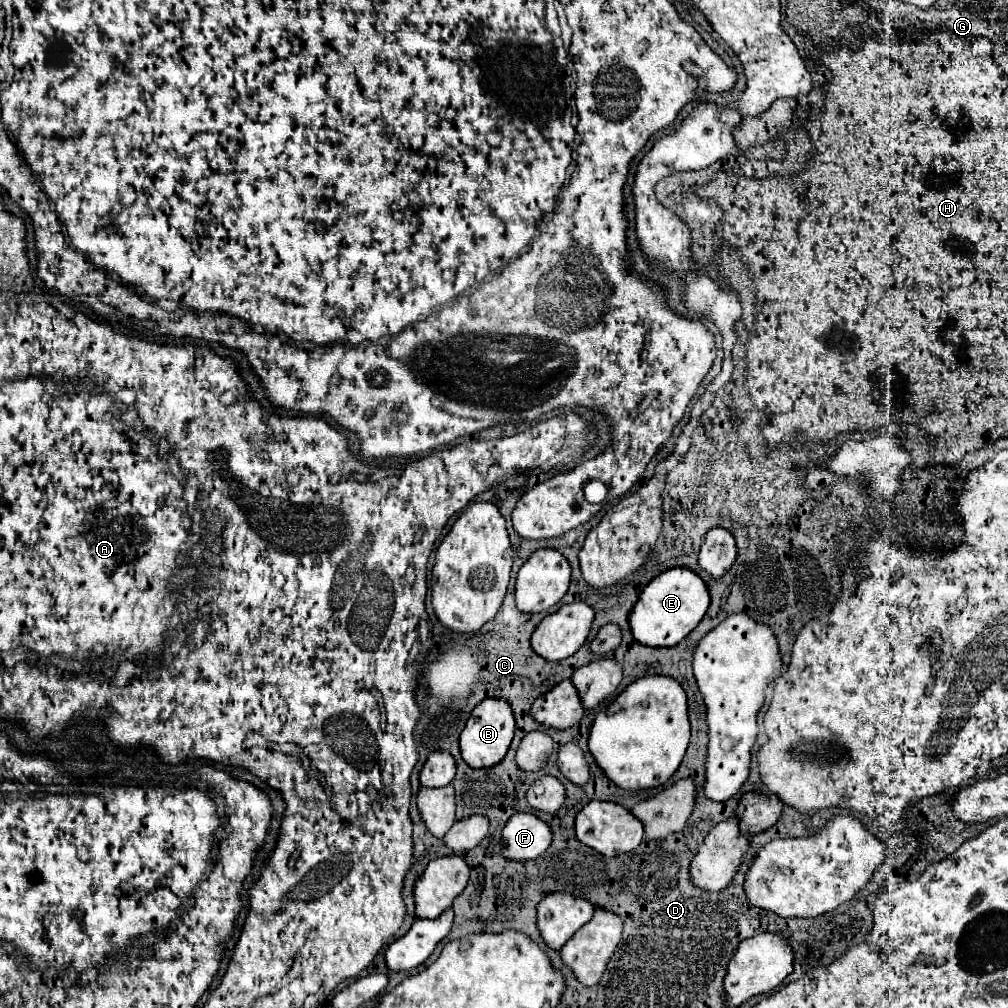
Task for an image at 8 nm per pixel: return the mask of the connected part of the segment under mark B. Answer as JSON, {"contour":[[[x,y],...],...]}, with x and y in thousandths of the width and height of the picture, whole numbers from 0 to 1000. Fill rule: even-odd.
{"contour":[[[480,693],[462,715],[462,721],[456,727],[456,747],[462,753],[462,757],[470,763],[488,761],[496,757],[506,741],[506,735],[510,731],[510,709],[506,699],[500,693]]]}

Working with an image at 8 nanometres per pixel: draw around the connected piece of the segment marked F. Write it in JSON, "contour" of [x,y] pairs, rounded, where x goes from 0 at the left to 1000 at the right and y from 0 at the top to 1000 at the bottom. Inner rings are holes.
{"contour":[[[512,807],[498,822],[498,848],[524,854],[538,848],[548,834],[546,820],[526,807]]]}

